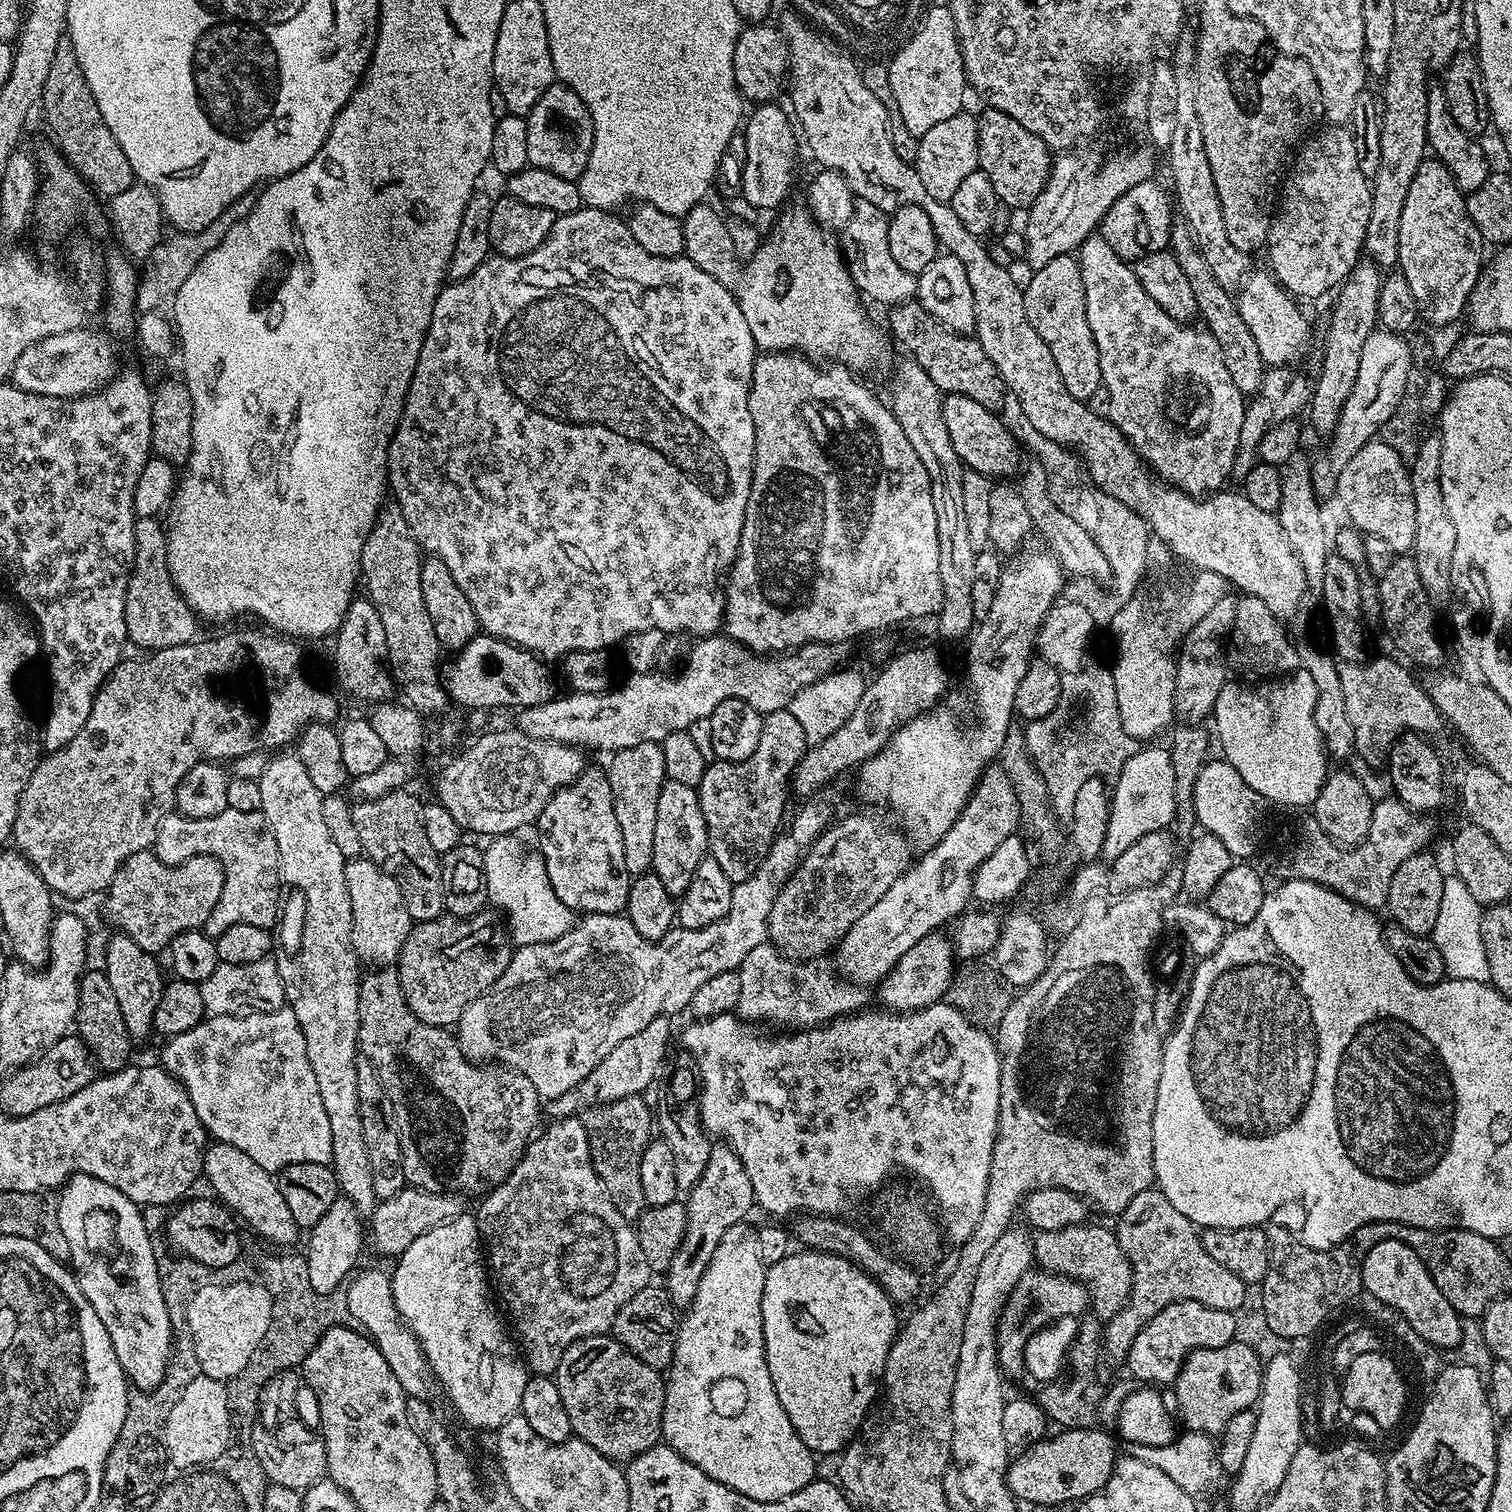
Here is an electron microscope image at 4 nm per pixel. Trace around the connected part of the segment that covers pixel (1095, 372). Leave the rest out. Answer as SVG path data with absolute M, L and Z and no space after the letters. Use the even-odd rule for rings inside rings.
M1086 290L1080 296L1056 296L1056 304L1044 304L1044 312L1040 312L1040 296L1024 296L1026 318L1030 318L1030 326L1038 330L1042 342L1050 346L1050 354L1054 354L1054 362L1058 362L1058 374L1062 374L1062 382L1066 382L1066 390L1074 394L1074 398L1088 402L1091 396L1101 391L1102 366L1098 362L1098 346L1094 346L1094 334L1090 334L1090 322L1086 322Z

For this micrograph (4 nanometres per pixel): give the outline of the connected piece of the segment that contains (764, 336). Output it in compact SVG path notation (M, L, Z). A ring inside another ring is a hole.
M807 207L787 208L779 213L780 221L773 226L768 241L765 239L759 245L741 272L730 240L724 234L712 236L712 224L708 220L696 220L692 228L690 224L690 259L698 270L706 270L706 274L718 278L718 282L731 285L732 280L737 279L734 295L742 314L746 314L746 326L750 326L750 334L761 353L799 352L817 362L831 362L836 366L851 368L853 373L864 374L867 368L874 367L887 354L889 337L881 325L880 329L864 313L860 305L860 289L850 277L837 237L825 231L813 219Z

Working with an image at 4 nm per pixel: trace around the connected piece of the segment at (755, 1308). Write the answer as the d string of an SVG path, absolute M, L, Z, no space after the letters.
M748 1222L730 1226L730 1230L726 1230L726 1234L722 1234L722 1242L718 1242L718 1250L714 1250L714 1258L710 1258L710 1264L706 1266L706 1274L702 1274L702 1282L698 1282L698 1294L694 1294L694 1302L688 1305L679 1321L676 1330L674 1358L672 1365L666 1369L660 1434L663 1443L669 1444L675 1452L682 1454L682 1458L686 1458L686 1462L694 1462L694 1466L698 1466L698 1470L702 1470L702 1474L710 1474L710 1478L714 1478L714 1482L722 1482L722 1486L726 1486L746 1498L784 1500L790 1494L794 1494L807 1484L812 1483L817 1475L817 1457L802 1442L802 1438L798 1438L790 1418L786 1418L786 1410L782 1410L782 1402L778 1402L778 1394L774 1390L774 1382L770 1378L770 1370L764 1353L764 1335L762 1334L762 1294L764 1293L765 1271L766 1265L762 1262L762 1258L758 1258L757 1229L751 1228Z

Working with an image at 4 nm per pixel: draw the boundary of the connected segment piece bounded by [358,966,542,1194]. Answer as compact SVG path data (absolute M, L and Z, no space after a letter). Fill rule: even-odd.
M395 967L372 968L361 975L358 1006L358 1048L363 1059L374 1066L382 1082L382 1090L386 1090L394 1106L394 1118L398 1118L402 1138L405 1181L413 1188L457 1194L484 1194L502 1183L512 1173L533 1139L540 1112L542 1116L542 1098L538 1090L534 1090L534 1082L503 1064L465 1060L460 1043L448 1028L422 1022L414 1010L410 1010Z

